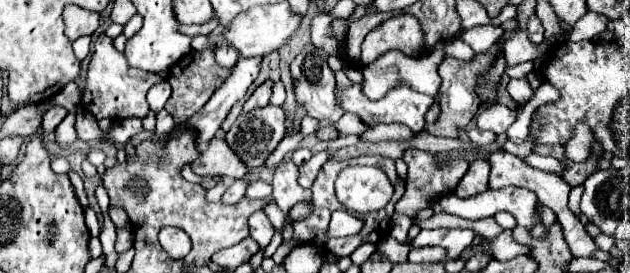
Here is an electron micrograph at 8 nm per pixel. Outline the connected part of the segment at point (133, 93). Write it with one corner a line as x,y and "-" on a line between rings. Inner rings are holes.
101,33
95,41
95,51
93,51
91,63
87,67
87,83
81,91
81,107
85,111
89,111
97,121
101,121
105,117
109,117
113,121
121,121
127,117
143,119
149,111
149,103
145,99
147,91
149,91
149,87
153,87
159,81
163,81
163,79
157,73
139,71
135,67
129,67
125,55
113,47
113,39
107,37
105,33

